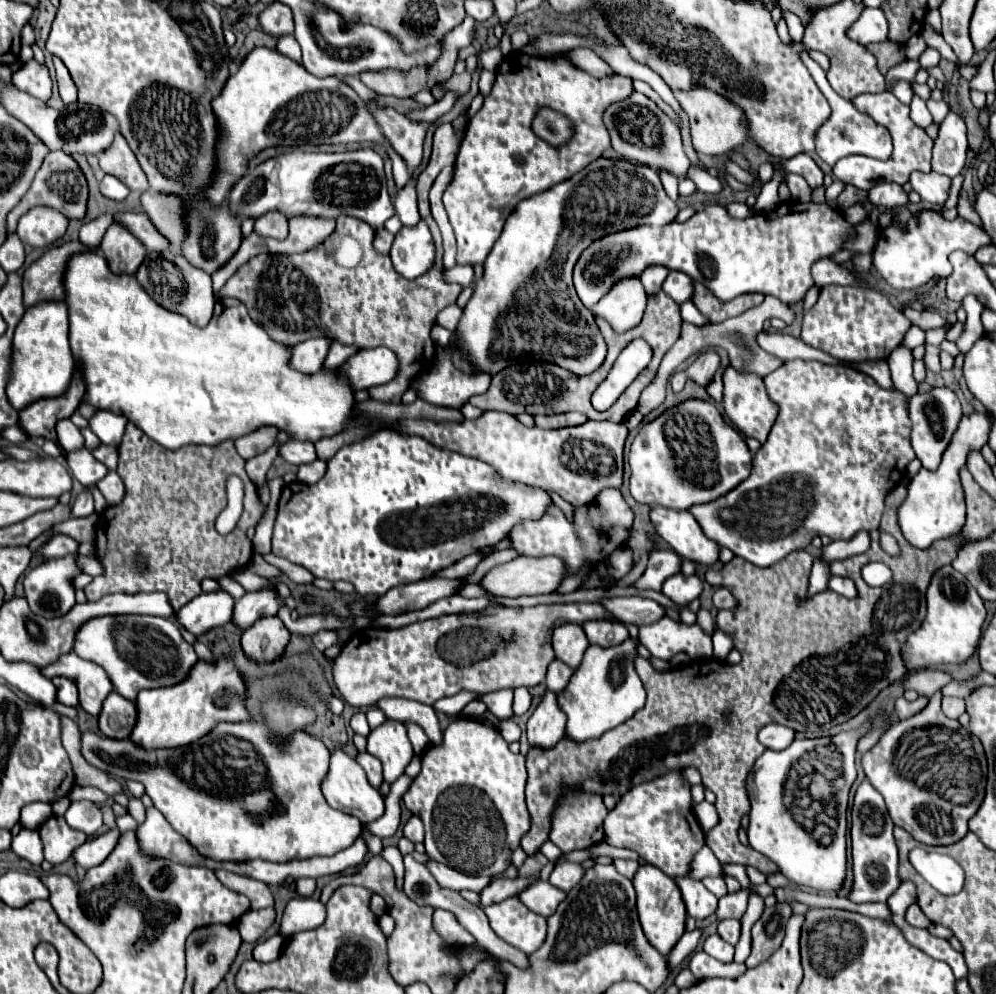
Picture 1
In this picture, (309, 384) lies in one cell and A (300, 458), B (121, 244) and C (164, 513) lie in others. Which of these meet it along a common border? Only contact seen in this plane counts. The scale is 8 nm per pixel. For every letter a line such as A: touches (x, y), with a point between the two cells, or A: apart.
A: touches (302, 440)
B: touches (109, 265)
C: touches (180, 446)

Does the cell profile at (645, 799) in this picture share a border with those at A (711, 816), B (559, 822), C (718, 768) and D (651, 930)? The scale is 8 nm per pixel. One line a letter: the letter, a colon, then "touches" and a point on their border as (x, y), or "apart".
A: touches (697, 818)
B: touches (602, 825)
C: touches (649, 780)
D: touches (660, 869)

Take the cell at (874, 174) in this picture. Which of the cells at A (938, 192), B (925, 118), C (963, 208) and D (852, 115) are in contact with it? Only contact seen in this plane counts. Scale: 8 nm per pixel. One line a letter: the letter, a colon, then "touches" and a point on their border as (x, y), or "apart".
A: touches (920, 171)
B: touches (913, 120)
C: apart
D: touches (879, 124)

